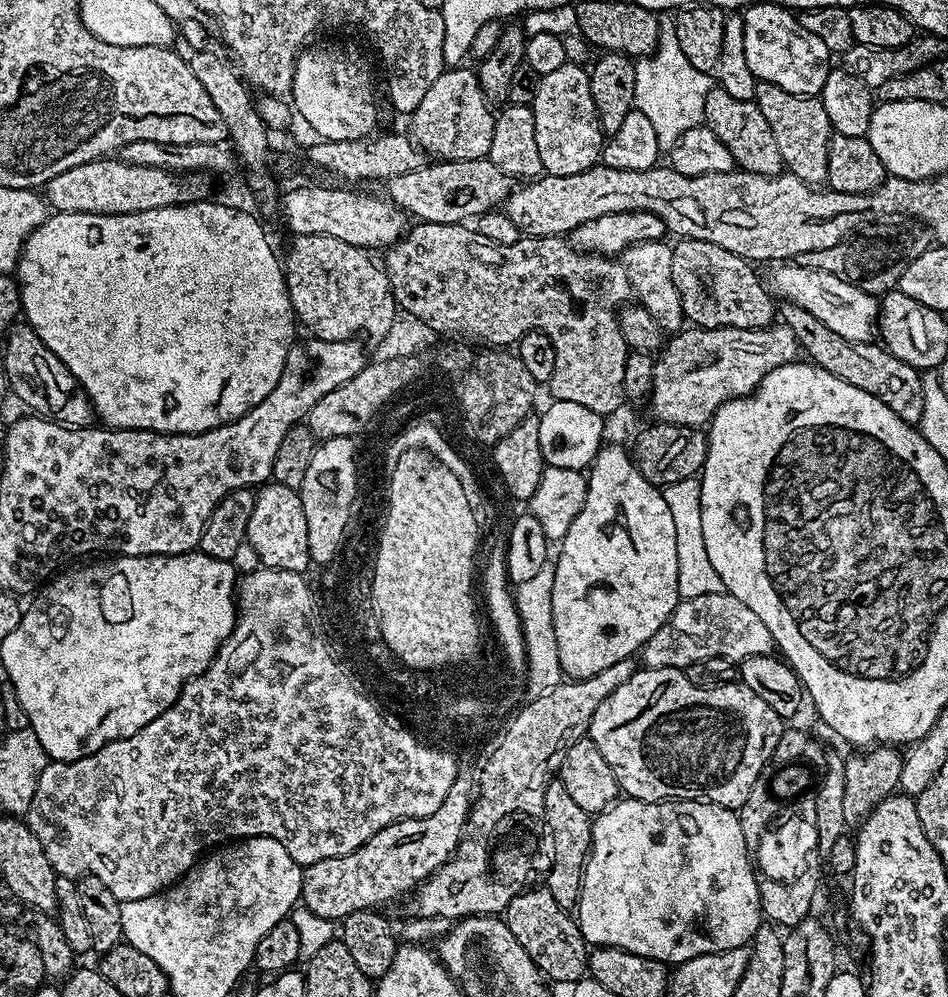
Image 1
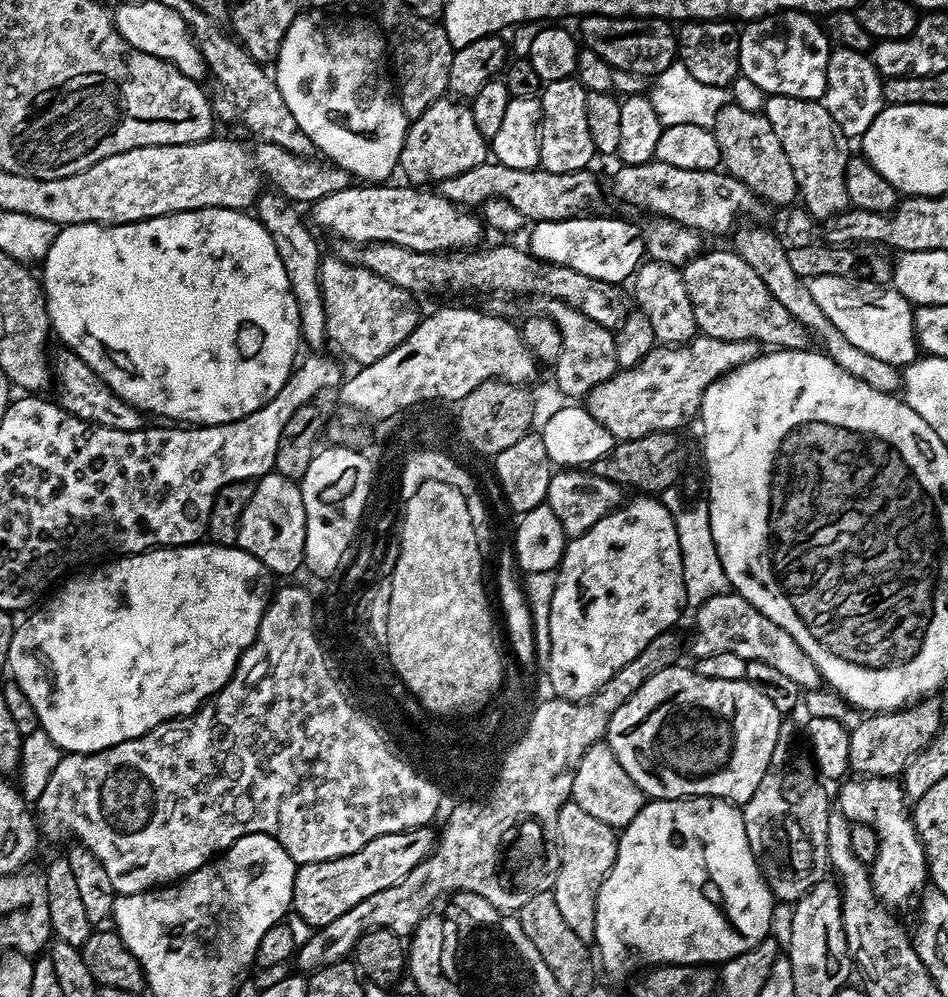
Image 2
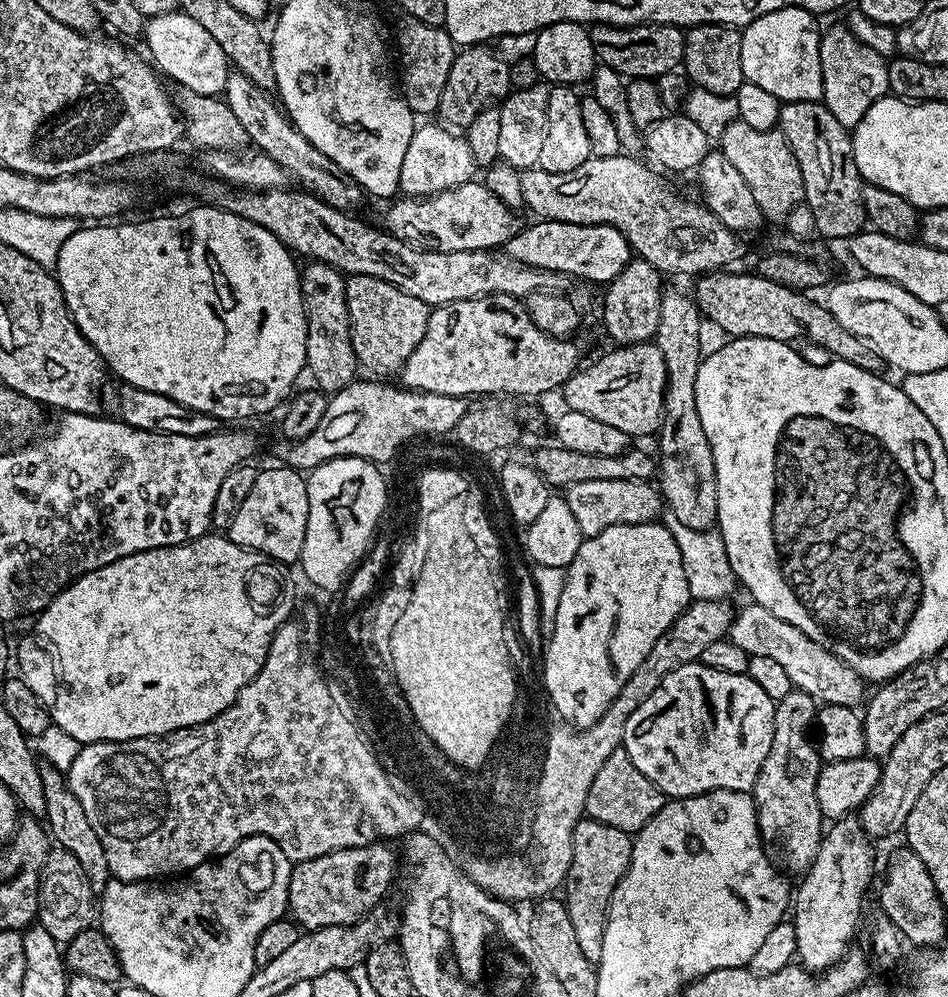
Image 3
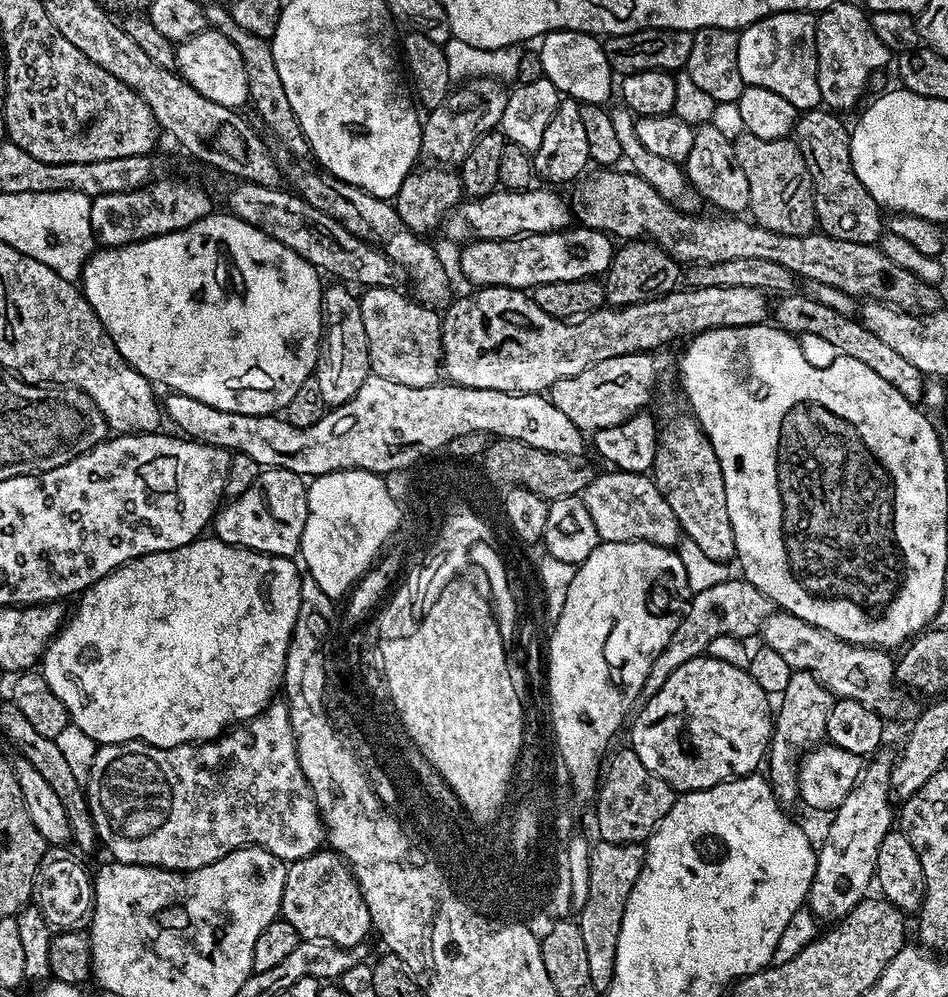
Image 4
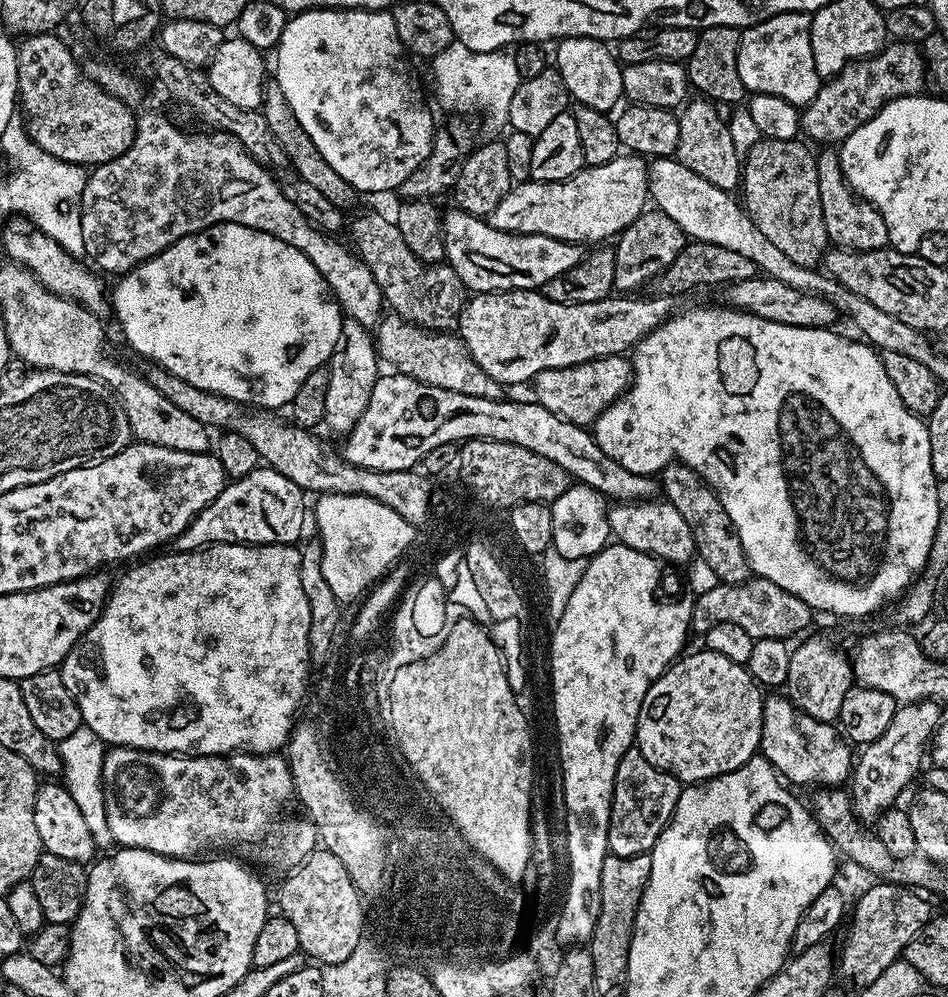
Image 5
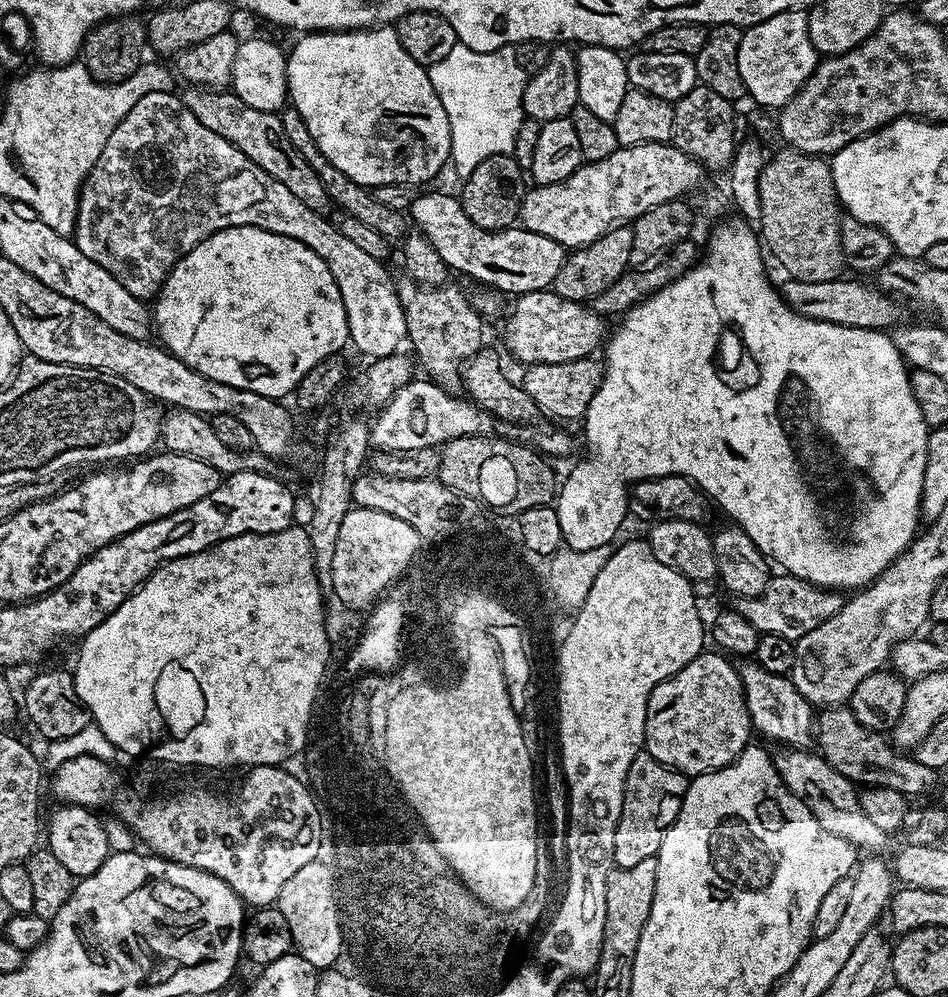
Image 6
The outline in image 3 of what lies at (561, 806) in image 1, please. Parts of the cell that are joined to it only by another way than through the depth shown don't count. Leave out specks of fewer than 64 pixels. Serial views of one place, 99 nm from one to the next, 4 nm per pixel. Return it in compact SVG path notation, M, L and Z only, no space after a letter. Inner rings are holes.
M583 818L573 828L573 862L566 879L566 903L582 954L586 954L586 958L590 958L595 965L602 958L602 940L606 938L610 898L630 866L632 842L633 837L629 833L597 820Z

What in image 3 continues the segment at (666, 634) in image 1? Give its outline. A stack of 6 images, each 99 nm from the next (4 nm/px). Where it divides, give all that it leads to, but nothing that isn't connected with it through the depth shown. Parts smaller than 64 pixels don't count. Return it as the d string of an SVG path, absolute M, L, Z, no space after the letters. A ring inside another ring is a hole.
M748 602L744 609L737 611L729 627L727 639L734 642L734 646L742 646L746 654L771 658L786 669L793 689L810 694L821 705L847 704L860 706L865 703L866 681L854 669L846 666L830 650L818 646L814 638L806 638L798 626L790 626L790 622L782 622L778 614L770 614L761 604Z

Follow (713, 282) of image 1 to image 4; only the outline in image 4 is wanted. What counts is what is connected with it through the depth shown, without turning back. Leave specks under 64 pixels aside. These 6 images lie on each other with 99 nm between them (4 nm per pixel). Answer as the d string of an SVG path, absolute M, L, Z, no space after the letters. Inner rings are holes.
M784 294L777 300L780 301L774 304L775 327L793 334L805 332L808 336L817 336L830 347L837 348L835 351L839 355L858 358L858 362L870 366L874 374L890 382L890 386L894 386L894 390L898 390L898 394L902 394L902 398L910 403L919 405L923 401L926 383L924 373L918 370L918 366L902 358L902 354L895 352L887 342L882 342L882 338L878 338L878 334L871 332L855 315L838 314L838 310L830 310L830 306L822 306L822 302L811 300L806 294Z

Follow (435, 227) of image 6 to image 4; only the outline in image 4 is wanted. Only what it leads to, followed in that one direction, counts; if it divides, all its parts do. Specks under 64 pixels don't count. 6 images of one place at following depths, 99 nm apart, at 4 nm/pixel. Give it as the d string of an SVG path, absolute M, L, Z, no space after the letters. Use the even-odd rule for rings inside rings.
M569 226L558 232L525 234L515 240L473 240L461 248L460 272L472 286L531 290L546 282L603 277L612 261L614 240L597 228Z

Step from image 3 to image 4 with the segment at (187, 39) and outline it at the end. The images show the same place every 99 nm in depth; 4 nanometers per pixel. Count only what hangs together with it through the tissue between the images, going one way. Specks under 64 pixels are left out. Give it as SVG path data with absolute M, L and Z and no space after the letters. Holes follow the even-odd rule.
M205 30L194 34L189 40L179 41L175 45L176 68L183 80L202 98L210 98L210 102L218 102L218 106L243 109L249 103L248 83L246 82L246 66L242 62L242 54L238 54L238 46L226 38L226 34L215 30Z

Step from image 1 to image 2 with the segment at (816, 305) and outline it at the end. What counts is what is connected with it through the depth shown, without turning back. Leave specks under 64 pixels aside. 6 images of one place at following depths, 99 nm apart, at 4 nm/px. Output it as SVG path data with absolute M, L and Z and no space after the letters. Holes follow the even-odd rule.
M819 276L807 281L807 285L810 294L814 294L814 302L818 302L818 310L822 310L858 350L866 350L866 354L897 366L917 359L913 305L894 287L871 282L855 284L854 281L847 276Z

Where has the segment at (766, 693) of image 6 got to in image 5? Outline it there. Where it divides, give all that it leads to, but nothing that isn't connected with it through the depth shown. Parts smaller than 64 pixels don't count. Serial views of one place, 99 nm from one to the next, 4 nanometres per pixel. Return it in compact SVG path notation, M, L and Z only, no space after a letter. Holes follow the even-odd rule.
M772 694L765 699L759 751L789 785L816 784L812 786L820 788L843 785L854 767L851 750L849 741L844 739L835 723L810 718L810 714L794 707L787 695Z

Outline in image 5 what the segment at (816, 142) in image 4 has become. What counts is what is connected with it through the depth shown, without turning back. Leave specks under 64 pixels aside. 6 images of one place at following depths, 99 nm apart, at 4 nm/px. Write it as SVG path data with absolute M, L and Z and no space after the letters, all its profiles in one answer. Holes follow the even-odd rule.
M832 150L821 152L824 153L819 153L816 156L816 165L818 166L818 198L822 198L822 218L826 222L826 234L829 241L835 247L846 248L850 252L869 252L870 250L889 247L890 237L882 214L878 214L878 210L872 204L867 204L862 197L857 196L854 189L846 182L846 178L842 174L839 155Z

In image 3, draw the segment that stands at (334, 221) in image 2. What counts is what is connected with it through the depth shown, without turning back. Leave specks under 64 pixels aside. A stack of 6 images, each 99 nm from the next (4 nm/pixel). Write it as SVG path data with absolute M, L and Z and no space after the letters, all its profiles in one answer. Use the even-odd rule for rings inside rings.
M472 179L470 182L460 184L445 192L439 192L433 196L423 198L396 198L391 201L388 208L387 231L399 240L407 244L413 244L416 248L424 248L427 252L457 252L458 250L470 250L471 252L483 252L485 250L496 250L507 245L510 238L520 233L522 221L517 213L506 202L494 198L490 190L479 179Z

